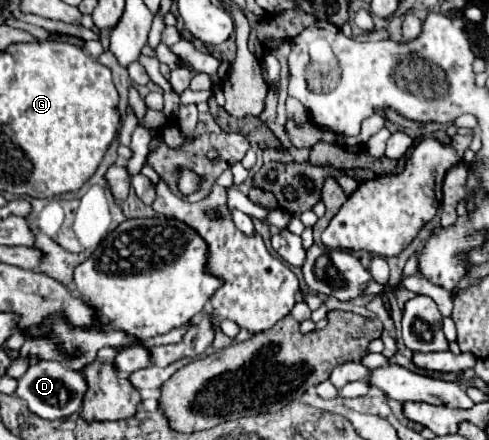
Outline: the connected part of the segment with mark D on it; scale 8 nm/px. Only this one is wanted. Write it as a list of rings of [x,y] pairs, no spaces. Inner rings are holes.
[[[39,361],[37,365],[31,365],[27,373],[19,379],[17,397],[25,399],[29,409],[35,415],[43,419],[61,419],[61,417],[69,417],[71,413],[81,411],[85,391],[87,391],[87,383],[81,371],[73,371],[57,361]]]

